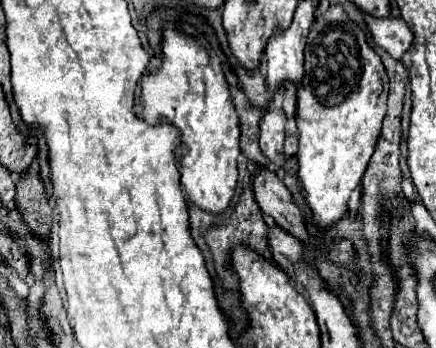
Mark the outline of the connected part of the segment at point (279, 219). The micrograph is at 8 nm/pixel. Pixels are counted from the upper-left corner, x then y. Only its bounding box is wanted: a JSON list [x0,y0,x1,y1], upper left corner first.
[252,165,308,241]

